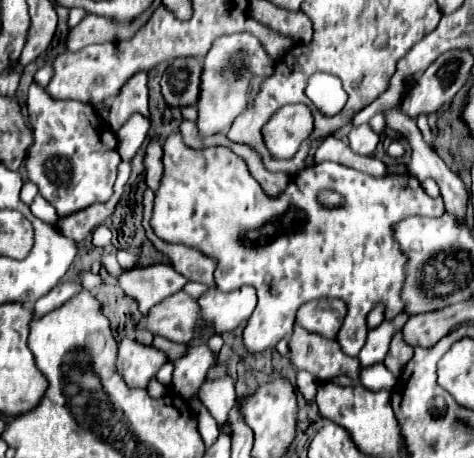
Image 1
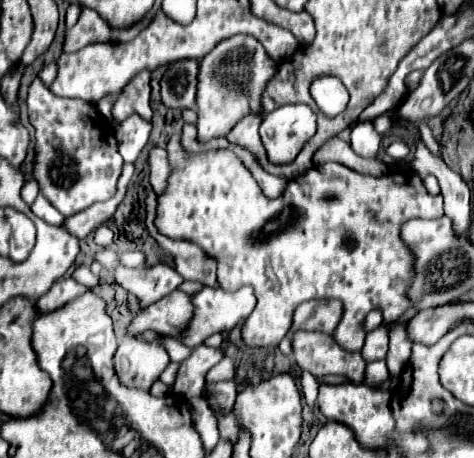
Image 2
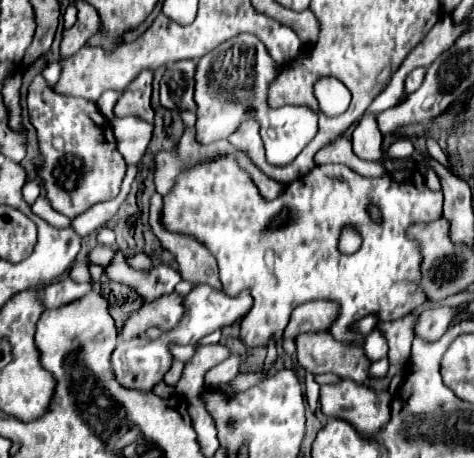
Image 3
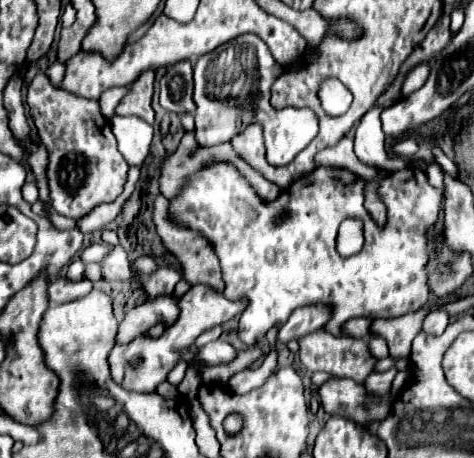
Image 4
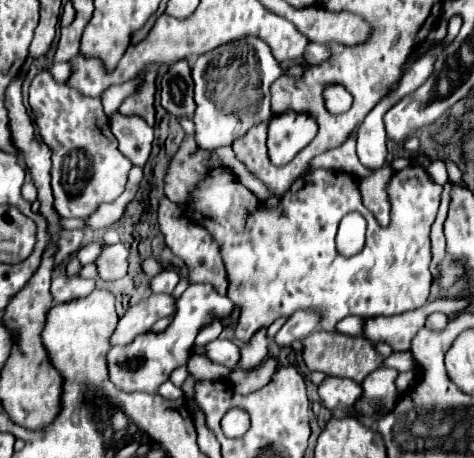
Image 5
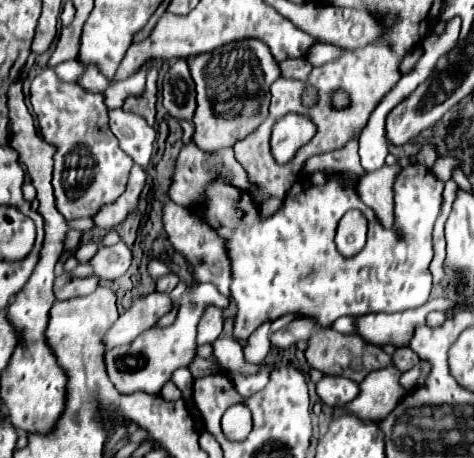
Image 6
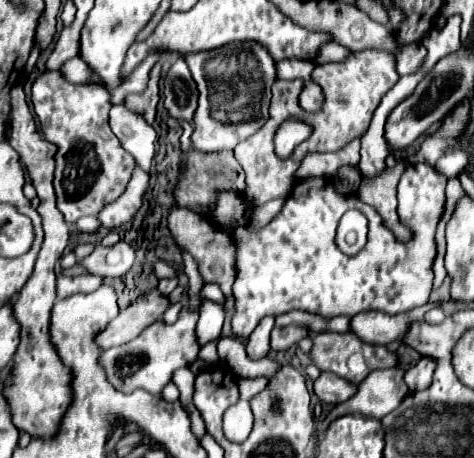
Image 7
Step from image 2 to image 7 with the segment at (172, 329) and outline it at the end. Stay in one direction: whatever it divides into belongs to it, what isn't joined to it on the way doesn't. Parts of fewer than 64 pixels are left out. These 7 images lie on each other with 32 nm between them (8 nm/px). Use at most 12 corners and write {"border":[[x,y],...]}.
{"border":[[156,290],[136,298],[96,340],[102,348],[130,342],[170,308]]}

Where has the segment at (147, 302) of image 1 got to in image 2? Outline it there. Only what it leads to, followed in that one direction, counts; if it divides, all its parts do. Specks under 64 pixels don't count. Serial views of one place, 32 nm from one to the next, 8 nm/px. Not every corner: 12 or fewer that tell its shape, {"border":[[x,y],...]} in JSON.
{"border":[[166,264],[118,266],[114,278],[142,310],[184,278]]}

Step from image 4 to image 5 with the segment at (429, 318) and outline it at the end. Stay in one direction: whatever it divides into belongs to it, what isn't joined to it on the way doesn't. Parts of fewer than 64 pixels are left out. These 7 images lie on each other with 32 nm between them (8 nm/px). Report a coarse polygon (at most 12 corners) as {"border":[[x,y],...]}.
{"border":[[434,312],[426,318],[428,330],[444,330],[448,316]]}

